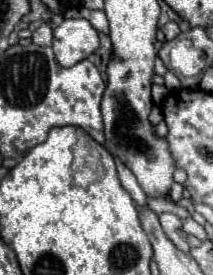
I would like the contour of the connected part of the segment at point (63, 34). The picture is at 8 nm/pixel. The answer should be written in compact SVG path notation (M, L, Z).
M82 18L64 20L58 26L58 34L54 28L52 50L56 54L56 60L64 68L70 68L80 60L88 58L96 48L98 48L98 32L92 28L88 20Z

